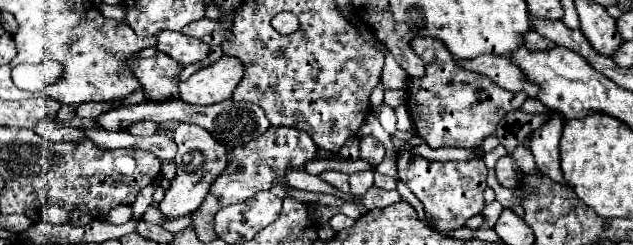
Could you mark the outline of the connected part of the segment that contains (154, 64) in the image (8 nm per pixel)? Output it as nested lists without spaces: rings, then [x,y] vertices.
[[[155,47],[139,49],[129,57],[127,67],[139,79],[147,101],[169,101],[179,97],[179,73],[181,63],[173,61],[169,55],[157,51]]]

